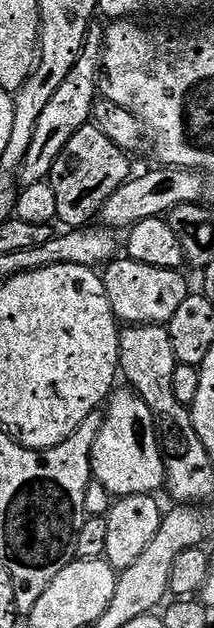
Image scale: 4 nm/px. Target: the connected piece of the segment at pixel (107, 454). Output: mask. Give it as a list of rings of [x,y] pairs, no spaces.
[[[118,390],[108,400],[110,415],[106,417],[105,424],[97,427],[93,448],[89,450],[89,470],[95,482],[103,485],[110,496],[153,495],[160,487],[162,490],[166,486],[165,457],[161,453],[157,421],[140,395],[124,390]]]

